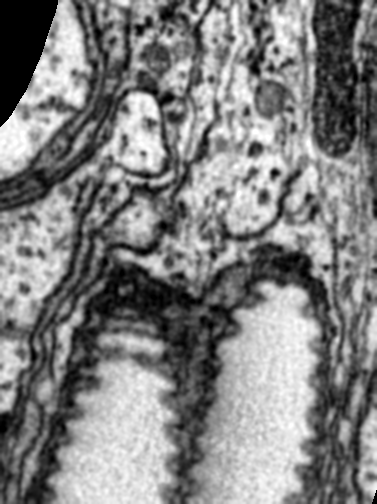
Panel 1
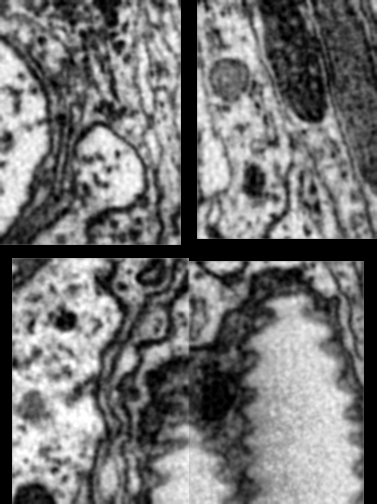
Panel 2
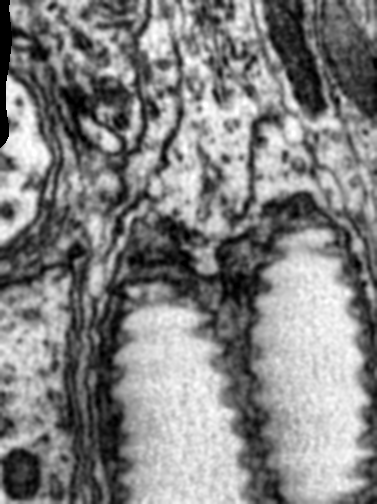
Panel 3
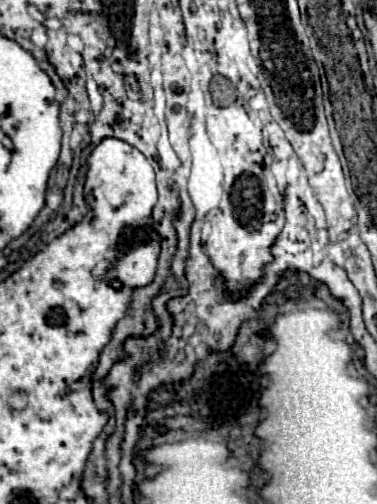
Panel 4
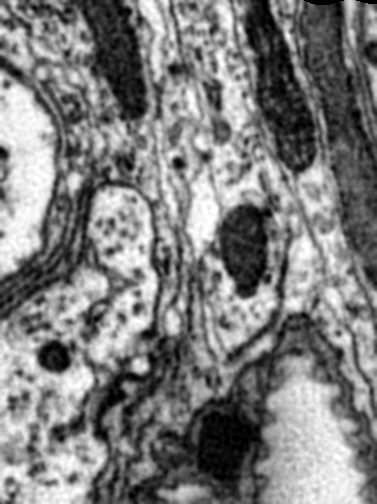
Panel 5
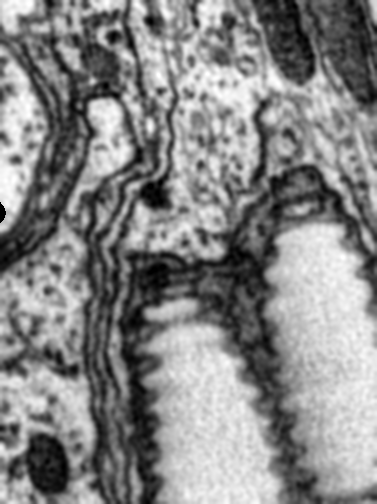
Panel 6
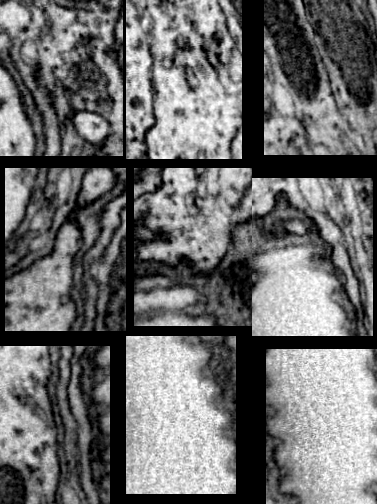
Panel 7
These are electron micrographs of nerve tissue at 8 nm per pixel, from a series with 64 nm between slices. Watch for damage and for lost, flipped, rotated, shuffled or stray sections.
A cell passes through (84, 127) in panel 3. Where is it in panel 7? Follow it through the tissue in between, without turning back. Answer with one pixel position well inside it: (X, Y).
(95, 129)

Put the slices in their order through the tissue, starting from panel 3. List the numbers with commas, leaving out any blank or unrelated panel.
3, 7, 6, 1, 2, 4, 5

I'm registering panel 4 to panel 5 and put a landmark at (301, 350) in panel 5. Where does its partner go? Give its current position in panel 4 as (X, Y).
(305, 309)

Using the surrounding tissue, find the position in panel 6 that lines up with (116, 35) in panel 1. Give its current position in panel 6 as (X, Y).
(58, 55)

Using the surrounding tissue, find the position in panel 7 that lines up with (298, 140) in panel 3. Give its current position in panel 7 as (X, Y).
(291, 111)

